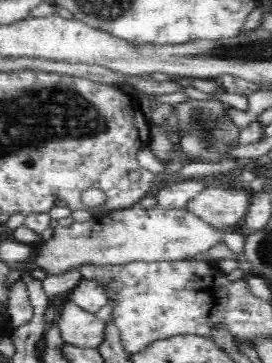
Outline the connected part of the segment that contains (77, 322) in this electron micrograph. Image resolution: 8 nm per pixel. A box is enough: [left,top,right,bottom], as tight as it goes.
[55,300,104,347]

